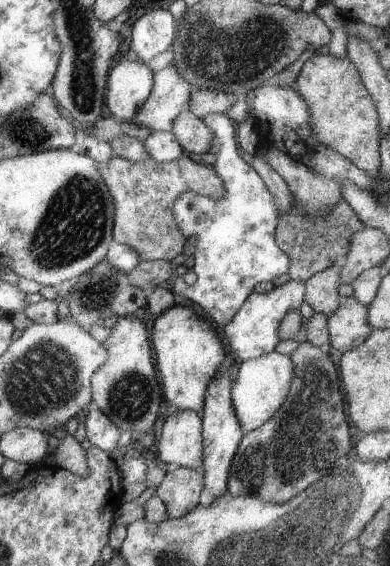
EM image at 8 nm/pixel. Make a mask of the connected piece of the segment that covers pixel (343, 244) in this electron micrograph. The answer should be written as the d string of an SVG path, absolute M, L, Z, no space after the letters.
M340 201L338 205L330 207L326 215L316 219L306 219L300 213L300 207L296 207L294 203L294 209L290 209L290 213L282 217L276 217L276 223L274 223L276 245L290 259L290 269L288 269L290 281L306 283L312 275L328 269L336 257L344 257L350 251L350 237L362 229L364 229L362 221L346 201Z

